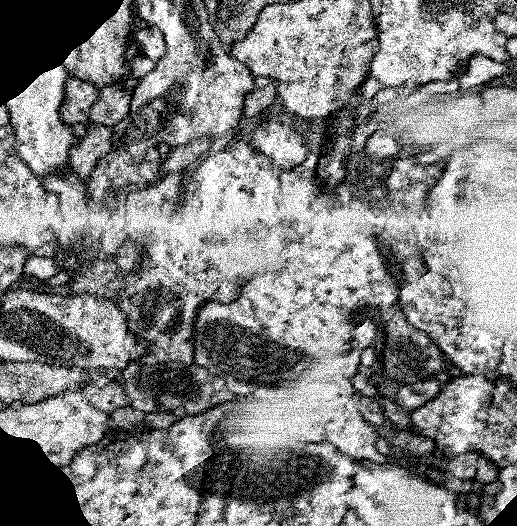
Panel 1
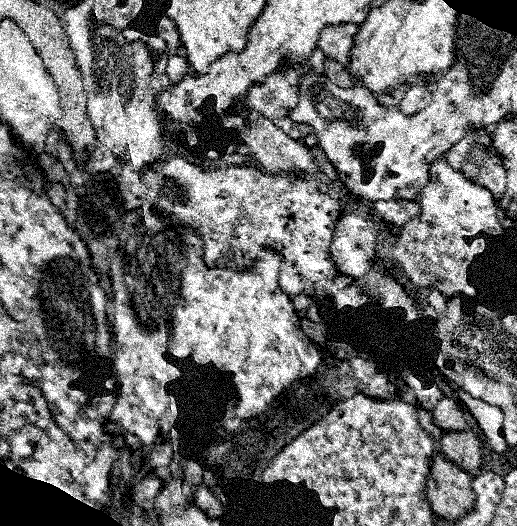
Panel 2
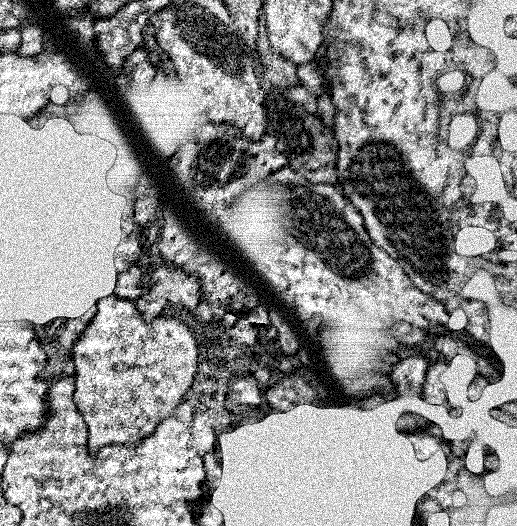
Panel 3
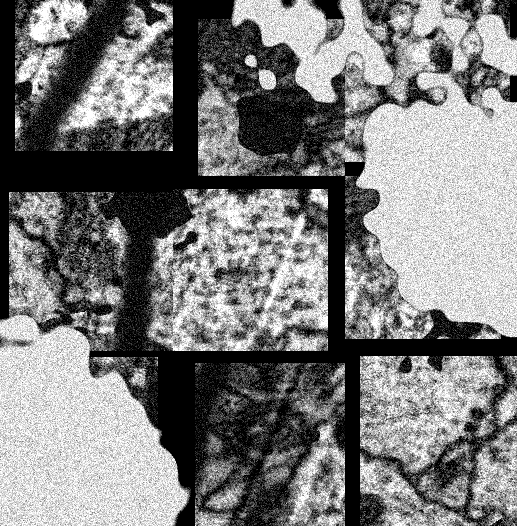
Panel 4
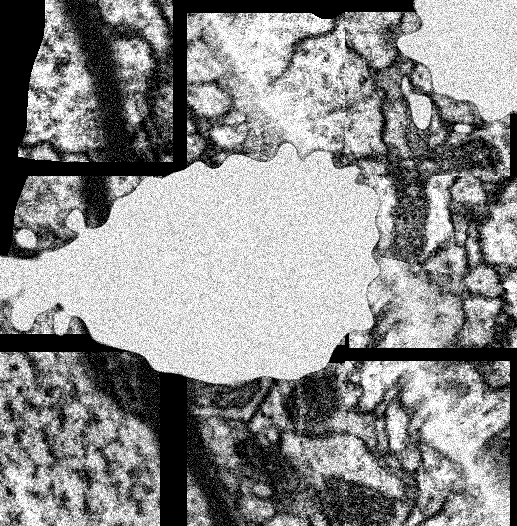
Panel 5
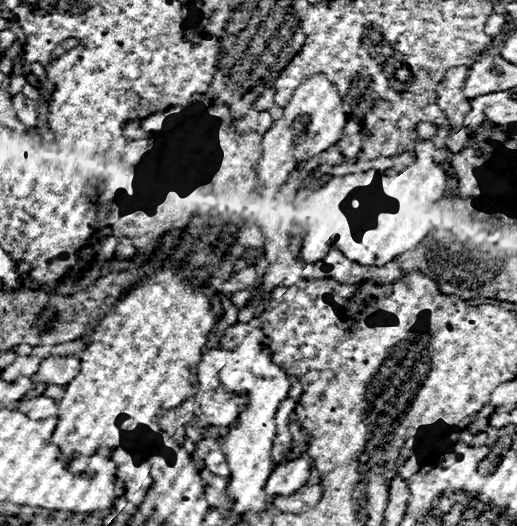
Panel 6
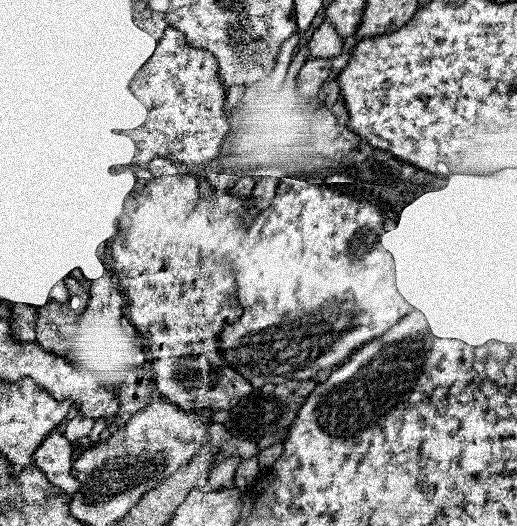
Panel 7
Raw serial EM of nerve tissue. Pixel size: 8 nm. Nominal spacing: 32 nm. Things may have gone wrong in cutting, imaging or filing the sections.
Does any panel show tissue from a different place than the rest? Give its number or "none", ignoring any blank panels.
6

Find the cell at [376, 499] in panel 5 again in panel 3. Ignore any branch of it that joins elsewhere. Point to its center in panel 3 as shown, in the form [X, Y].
[218, 75]

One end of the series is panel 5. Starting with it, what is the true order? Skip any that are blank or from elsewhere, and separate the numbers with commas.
5, 3, 1, 7, 2, 4

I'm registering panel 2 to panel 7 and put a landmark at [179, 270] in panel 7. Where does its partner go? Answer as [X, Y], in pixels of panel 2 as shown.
[271, 230]

